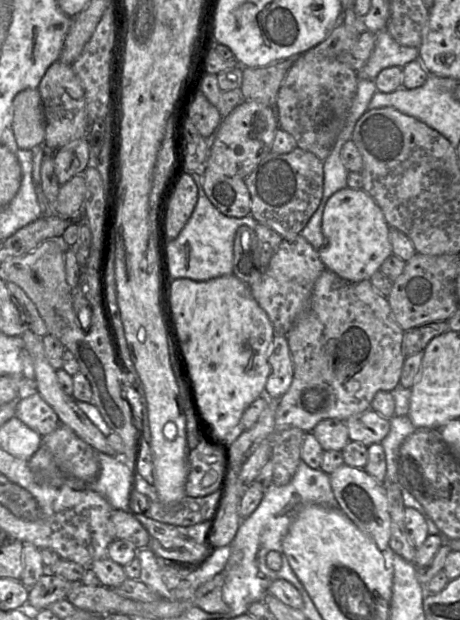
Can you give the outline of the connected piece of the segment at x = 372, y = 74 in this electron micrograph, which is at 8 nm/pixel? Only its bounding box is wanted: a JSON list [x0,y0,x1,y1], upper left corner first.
[357,29,419,81]

